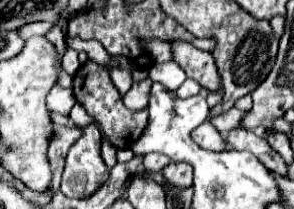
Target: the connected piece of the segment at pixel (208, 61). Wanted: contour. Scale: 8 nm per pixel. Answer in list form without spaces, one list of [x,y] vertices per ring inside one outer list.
[[[173,39],[169,41],[169,45],[173,61],[187,73],[187,77],[191,77],[209,91],[219,89],[219,73],[215,67],[215,59],[207,51],[201,51],[181,39]]]

